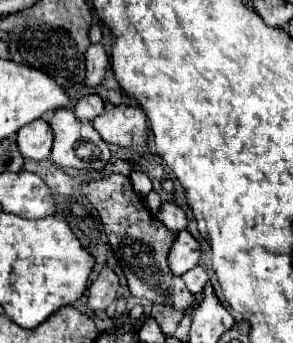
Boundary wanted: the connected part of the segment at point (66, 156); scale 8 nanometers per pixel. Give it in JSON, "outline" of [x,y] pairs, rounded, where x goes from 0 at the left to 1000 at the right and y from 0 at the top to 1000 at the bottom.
{"outline":[[[205,315],[171,338],[171,367],[184,385],[184,426],[177,426],[177,466],[218,490],[300,490],[300,496],[355,496],[362,472],[375,466],[369,420],[341,402],[307,356],[266,350],[239,315]]]}

